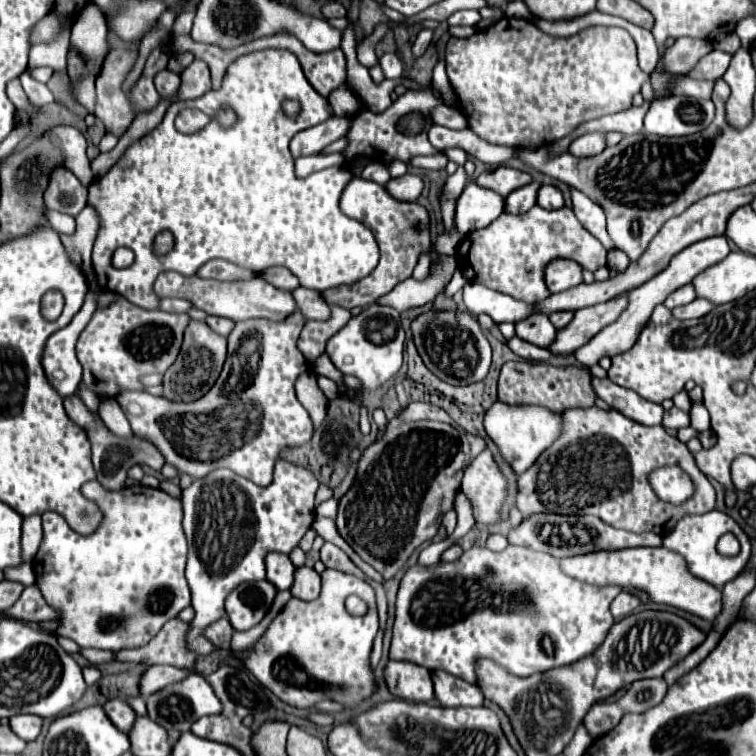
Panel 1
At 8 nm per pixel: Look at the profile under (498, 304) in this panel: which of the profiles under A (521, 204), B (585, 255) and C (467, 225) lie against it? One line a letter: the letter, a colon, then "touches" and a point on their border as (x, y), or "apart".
A: apart
B: touches (501, 292)
C: apart

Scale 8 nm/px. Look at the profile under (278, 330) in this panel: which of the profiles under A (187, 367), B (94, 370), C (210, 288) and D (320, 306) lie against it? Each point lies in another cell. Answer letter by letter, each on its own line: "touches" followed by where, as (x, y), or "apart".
A: touches (209, 389)
B: touches (132, 390)
C: touches (265, 319)
D: touches (302, 314)

